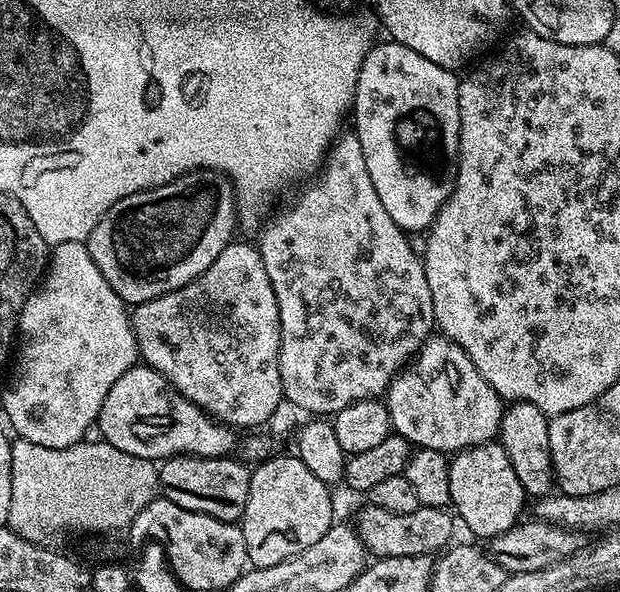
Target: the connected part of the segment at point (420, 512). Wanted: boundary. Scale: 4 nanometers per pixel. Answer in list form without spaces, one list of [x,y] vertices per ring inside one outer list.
[[[365,503],[363,507],[356,516],[354,527],[365,549],[373,557],[432,556],[443,553],[453,543],[454,516],[451,511],[422,506],[410,514],[390,514],[390,510],[378,510],[378,506],[370,503]]]

